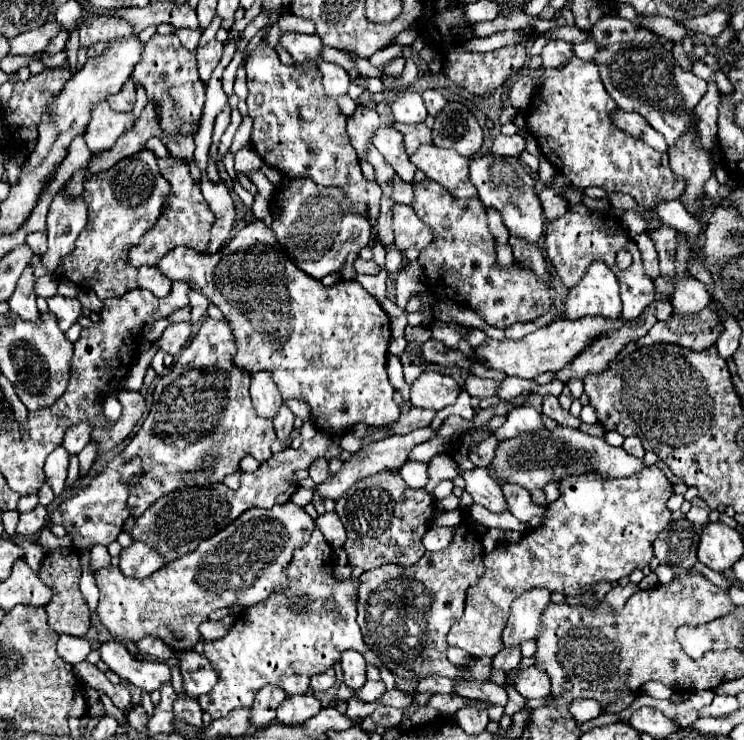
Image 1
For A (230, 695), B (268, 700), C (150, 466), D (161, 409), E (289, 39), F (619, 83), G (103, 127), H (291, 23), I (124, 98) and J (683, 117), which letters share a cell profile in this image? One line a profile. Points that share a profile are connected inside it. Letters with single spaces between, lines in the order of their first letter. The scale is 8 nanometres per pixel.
A
B
C D
E
F J
G
H
I

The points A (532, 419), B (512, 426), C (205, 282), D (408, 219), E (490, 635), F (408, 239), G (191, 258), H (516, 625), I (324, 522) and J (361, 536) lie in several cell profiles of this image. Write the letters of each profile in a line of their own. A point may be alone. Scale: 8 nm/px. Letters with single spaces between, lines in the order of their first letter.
A B
C G
D F
E
H
I
J

